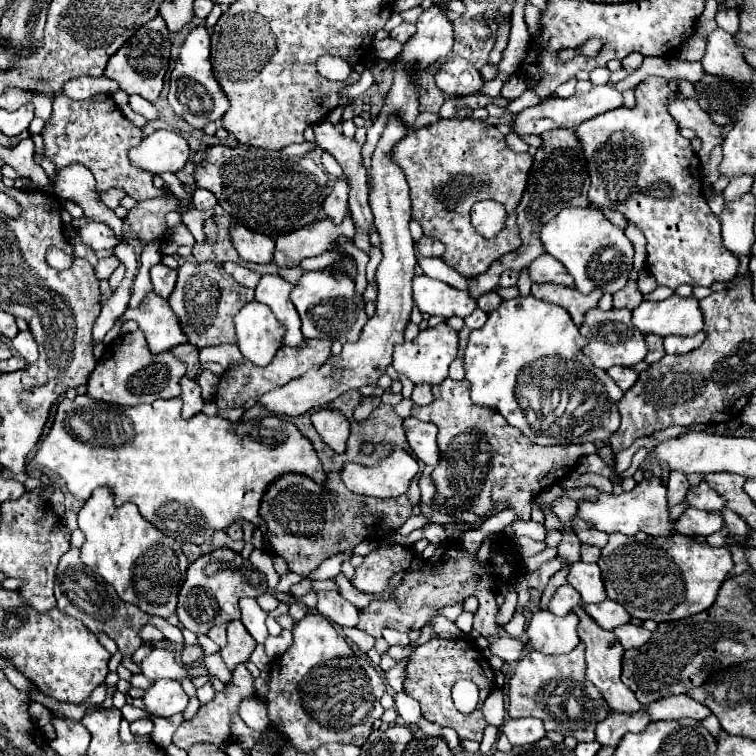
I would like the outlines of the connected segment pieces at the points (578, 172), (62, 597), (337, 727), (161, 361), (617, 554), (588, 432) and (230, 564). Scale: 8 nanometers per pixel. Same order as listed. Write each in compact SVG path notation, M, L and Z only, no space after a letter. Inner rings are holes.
M553 129L541 135L543 145L537 149L533 157L533 167L529 173L529 181L523 193L523 199L517 207L517 225L521 229L521 241L523 245L519 251L513 251L509 255L503 255L499 261L495 261L487 273L481 273L479 277L469 279L469 293L473 299L479 299L481 295L493 291L497 287L497 279L505 269L525 269L533 259L545 253L541 241L539 241L539 229L553 219L561 209L565 207L587 207L587 191L589 191L589 173L587 163L581 151L581 145L573 133L573 129Z
M71 547L59 561L59 567L55 573L55 597L57 597L57 607L63 613L83 621L83 625L91 633L95 635L105 633L107 637L111 637L117 643L121 655L131 657L141 647L143 641L139 639L137 633L145 625L147 613L139 611L135 605L127 605L125 601L121 601L115 589L111 589L111 585L105 585L103 577L87 569L87 565L83 565L83 561L79 559L77 547Z
M305 615L293 627L293 645L273 663L269 675L267 711L271 721L289 737L289 741L301 751L313 751L323 743L353 743L363 745L373 731L373 721L383 715L381 697L385 695L383 675L363 657L357 657L351 645L337 633L333 623L321 615Z
M137 329L127 335L119 335L111 345L105 347L105 353L97 361L97 367L89 375L87 393L93 399L119 403L119 405L141 405L155 399L171 399L181 393L179 379L185 375L181 361L175 361L173 353L153 355L147 349L145 335Z
M613 533L597 565L601 567L609 599L619 601L631 617L663 623L709 609L727 573L733 569L733 559L727 547L709 547L679 533L673 537L651 537L645 533L627 537Z
M533 295L503 301L497 311L489 313L487 323L481 329L471 331L465 349L463 363L467 371L465 379L471 383L471 399L477 405L497 409L509 425L517 427L525 437L539 445L607 441L609 435L619 427L619 413L615 403L623 391L603 369L593 369L587 357L581 353L583 345L585 337L579 335L579 329L571 321L569 313L559 305L539 301Z
M227 547L215 549L215 551L207 553L207 555L201 555L195 563L189 565L187 579L185 579L183 587L181 587L181 595L179 595L179 603L177 603L177 617L183 623L183 627L193 631L195 635L201 635L201 633L207 633L217 623L229 623L229 621L239 619L237 601L241 597L257 597L257 595L261 595L265 591L267 591L267 579L249 559L243 559L239 553L235 553L235 551L227 549Z

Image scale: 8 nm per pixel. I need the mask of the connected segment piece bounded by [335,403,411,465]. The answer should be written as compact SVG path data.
M381 403L371 413L371 417L365 419L363 423L357 423L353 419L351 435L347 439L347 451L343 453L343 459L335 461L335 465L345 465L347 461L367 465L367 457L361 457L359 453L363 439L385 441L389 445L397 445L397 447L403 447L405 451L411 451L407 437L405 437L405 429L403 429L403 419L393 411L391 405L385 405L385 403Z

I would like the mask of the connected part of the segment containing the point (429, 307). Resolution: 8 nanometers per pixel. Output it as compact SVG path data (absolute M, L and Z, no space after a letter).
M427 275L413 279L413 301L423 315L439 315L445 319L453 315L467 317L477 307L469 293L459 293L459 289L451 289L447 283Z

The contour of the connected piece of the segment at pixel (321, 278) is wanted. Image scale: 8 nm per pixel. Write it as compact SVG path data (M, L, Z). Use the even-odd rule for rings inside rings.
M307 271L293 287L291 301L297 313L301 315L303 335L307 339L327 337L329 341L349 343L359 337L363 325L367 323L365 301L357 297L355 283L347 281L347 277L335 277L333 273L323 273L323 271Z

